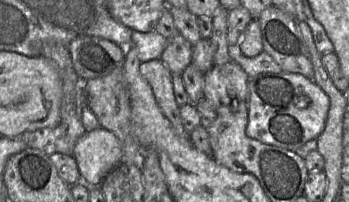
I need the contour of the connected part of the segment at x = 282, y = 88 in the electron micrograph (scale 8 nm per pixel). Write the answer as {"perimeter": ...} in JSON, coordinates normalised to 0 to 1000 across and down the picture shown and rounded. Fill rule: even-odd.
{"perimeter":[[[799,356],[711,376],[711,609],[705,668],[751,708],[848,748],[894,688],[908,688],[931,629],[943,480],[897,396],[862,366]]]}

